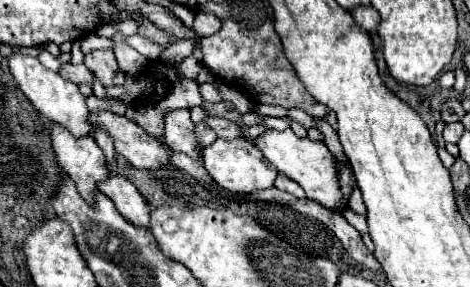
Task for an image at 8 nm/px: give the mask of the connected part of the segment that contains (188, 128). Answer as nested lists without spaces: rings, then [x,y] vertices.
[[[175,109],[175,111],[169,111],[169,115],[165,119],[163,139],[173,151],[181,151],[181,153],[189,155],[191,159],[199,161],[203,147],[199,147],[195,135],[193,135],[195,133],[193,129],[195,129],[195,125],[189,117],[189,109]]]

